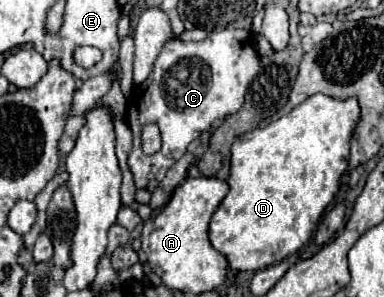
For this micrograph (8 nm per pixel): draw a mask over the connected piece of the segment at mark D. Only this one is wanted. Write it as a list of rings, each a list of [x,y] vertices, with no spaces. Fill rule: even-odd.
[[[317,93],[317,95],[311,95],[309,99],[305,99],[301,105],[297,105],[289,115],[269,123],[267,127],[247,131],[247,133],[243,133],[241,137],[235,139],[235,143],[231,147],[231,171],[229,171],[229,179],[227,179],[229,193],[221,201],[221,205],[217,207],[217,211],[211,217],[211,223],[209,223],[209,241],[227,259],[231,269],[237,269],[237,271],[259,271],[259,269],[265,269],[269,265],[281,263],[287,255],[297,253],[309,241],[309,237],[311,237],[313,229],[317,227],[325,207],[333,201],[335,193],[339,191],[339,177],[343,175],[343,171],[347,169],[347,163],[349,163],[349,139],[351,139],[353,127],[357,125],[357,119],[359,119],[359,105],[357,105],[355,99],[337,101],[337,99],[329,99],[327,95]]]

